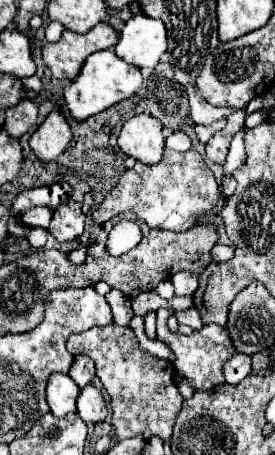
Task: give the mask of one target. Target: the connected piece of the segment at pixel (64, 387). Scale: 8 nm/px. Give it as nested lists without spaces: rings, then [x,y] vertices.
[[[53,373],[47,381],[47,405],[55,417],[65,417],[65,413],[73,413],[77,401],[79,387],[65,373]]]

